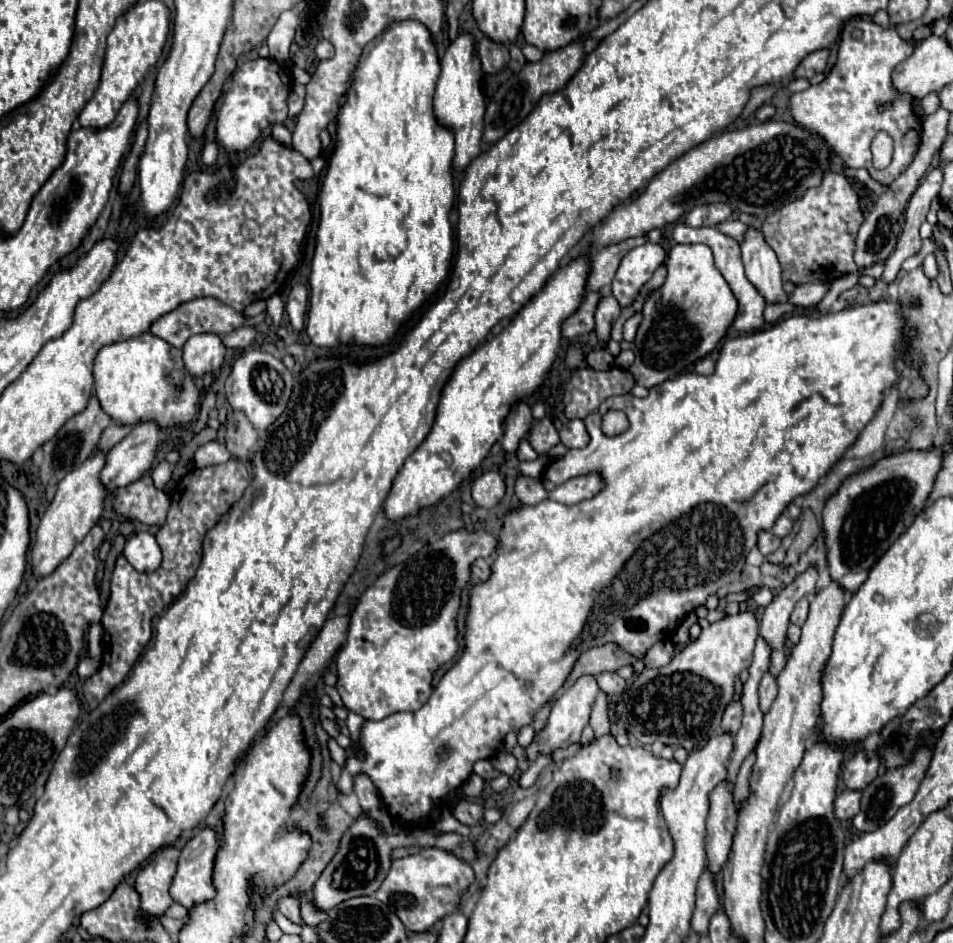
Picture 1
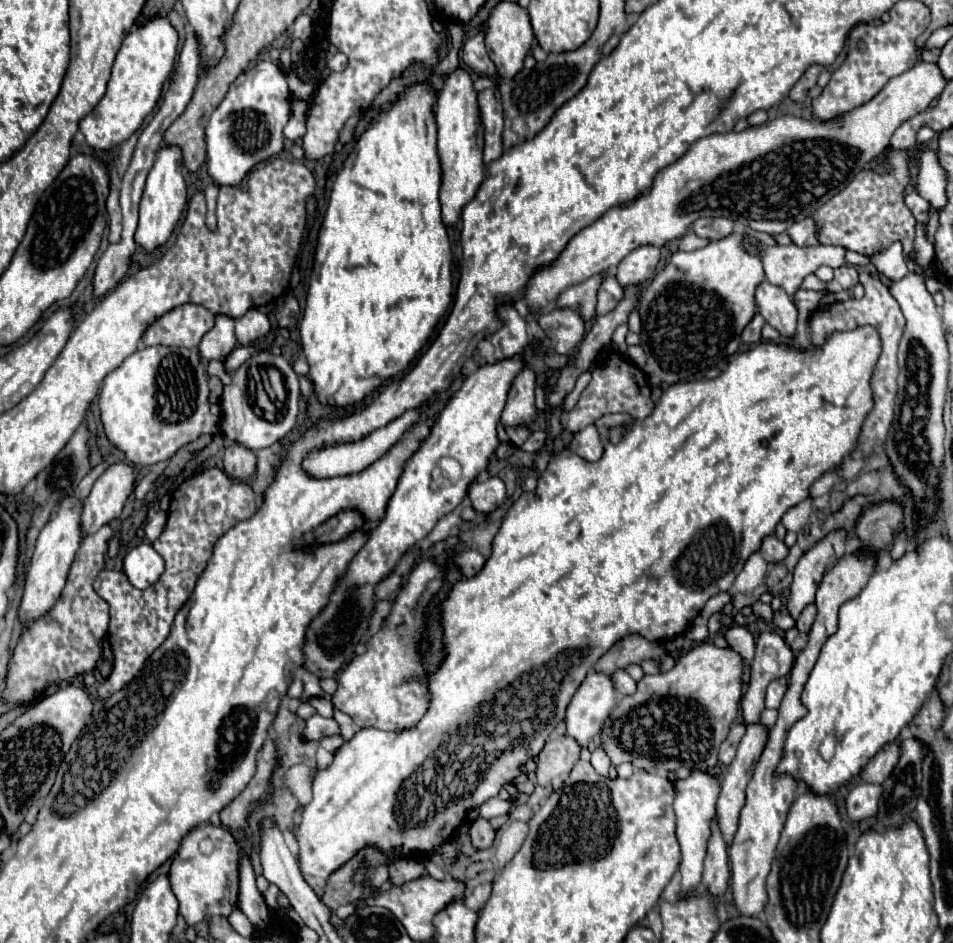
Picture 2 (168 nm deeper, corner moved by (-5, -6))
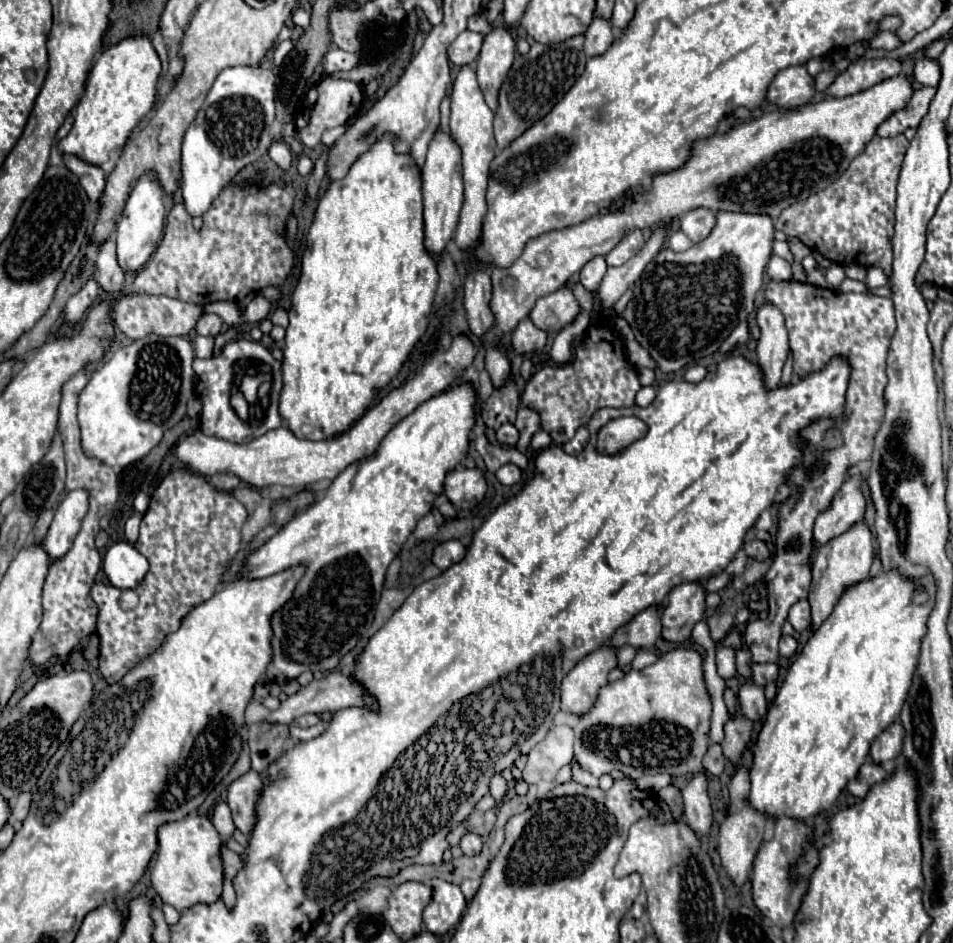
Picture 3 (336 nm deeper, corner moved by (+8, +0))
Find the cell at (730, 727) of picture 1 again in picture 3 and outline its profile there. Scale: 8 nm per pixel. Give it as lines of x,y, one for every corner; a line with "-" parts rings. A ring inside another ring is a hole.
710,744
708,746
708,752
702,760
702,766
706,772
710,772
712,776
720,776
724,766
726,766
726,758
722,754
722,746
720,744

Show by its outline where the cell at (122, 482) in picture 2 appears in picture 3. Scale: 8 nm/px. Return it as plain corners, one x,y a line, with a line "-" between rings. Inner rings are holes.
72,490
60,502
54,520
42,540
42,548
48,554
50,562
56,562
58,558
66,556
66,550
70,550
86,512
88,512
86,490

